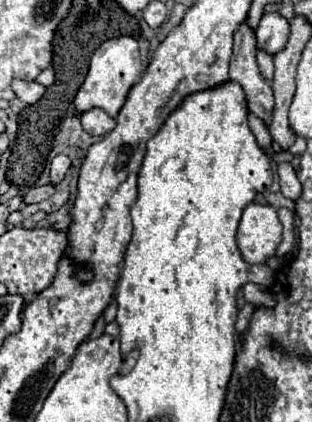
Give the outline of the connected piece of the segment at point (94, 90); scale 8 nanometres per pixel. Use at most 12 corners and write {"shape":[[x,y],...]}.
{"shape":[[134,37],[104,41],[74,97],[76,113],[116,117],[144,66]]}

